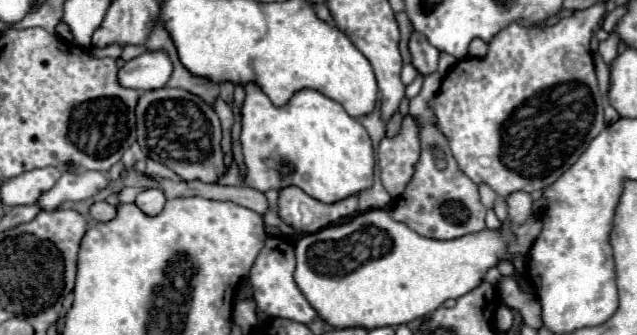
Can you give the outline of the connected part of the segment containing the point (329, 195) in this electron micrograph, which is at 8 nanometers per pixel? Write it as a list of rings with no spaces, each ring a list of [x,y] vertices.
[[[248,83],[246,97],[242,103],[240,145],[242,145],[242,159],[246,165],[244,175],[246,185],[262,193],[270,189],[282,191],[282,187],[296,185],[322,203],[336,203],[344,197],[358,195],[360,191],[372,185],[374,151],[366,129],[356,119],[352,119],[340,103],[328,99],[326,95],[314,89],[296,91],[286,105],[276,107],[256,83]]]

